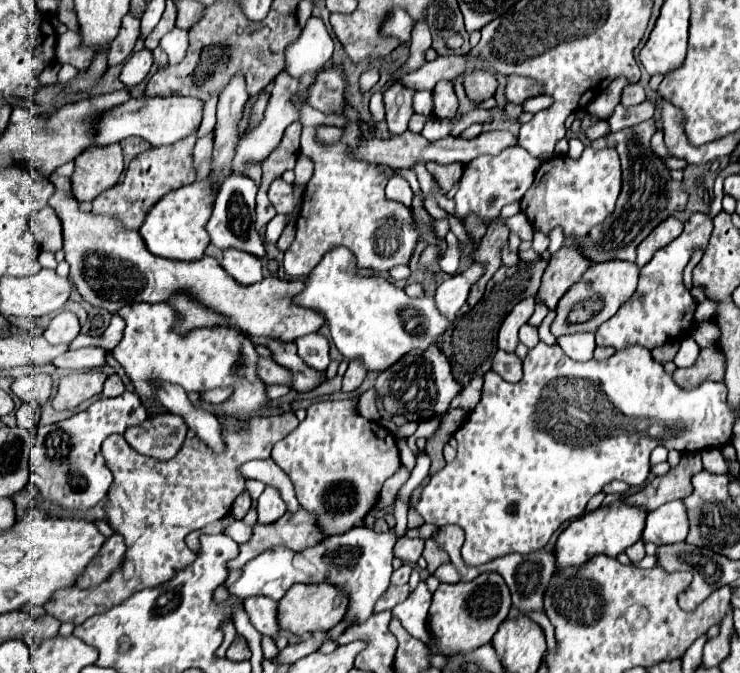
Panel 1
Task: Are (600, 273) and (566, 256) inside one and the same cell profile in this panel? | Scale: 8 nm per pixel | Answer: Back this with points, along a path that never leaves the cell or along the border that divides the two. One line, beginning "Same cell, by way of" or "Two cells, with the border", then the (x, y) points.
Two cells, with the border (554, 311), (554, 309), (557, 309), (561, 298), (583, 276), (590, 266)

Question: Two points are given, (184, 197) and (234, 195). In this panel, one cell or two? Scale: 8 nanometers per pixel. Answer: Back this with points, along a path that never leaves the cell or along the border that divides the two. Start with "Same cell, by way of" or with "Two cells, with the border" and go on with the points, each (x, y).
Two cells, with the border (210, 242), (210, 236), (207, 232), (206, 227), (209, 218), (211, 217), (218, 191), (222, 190), (222, 181)

